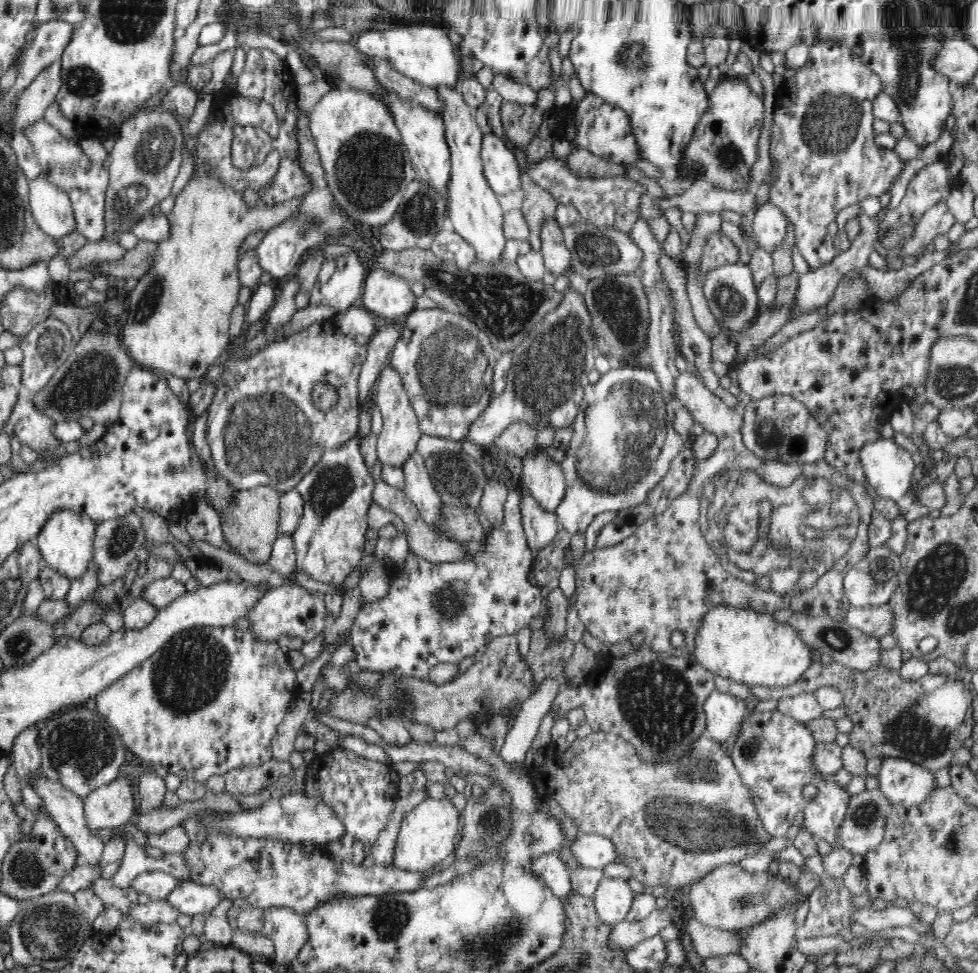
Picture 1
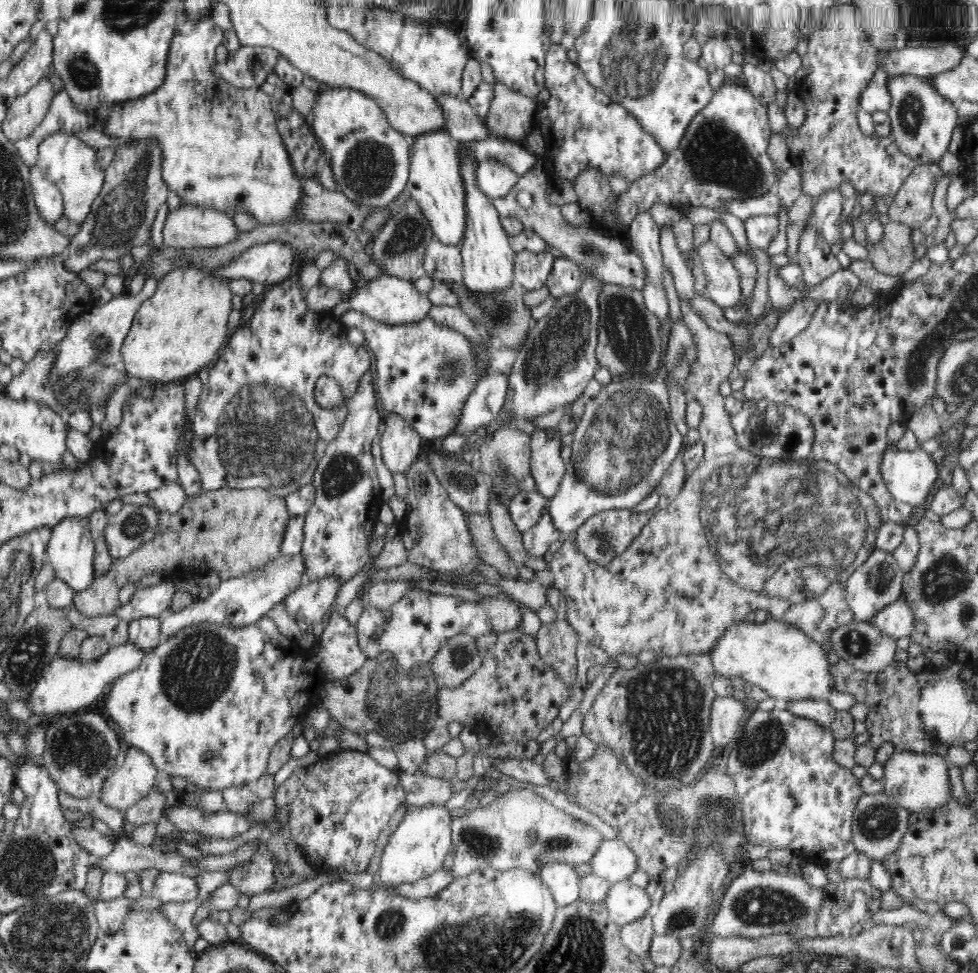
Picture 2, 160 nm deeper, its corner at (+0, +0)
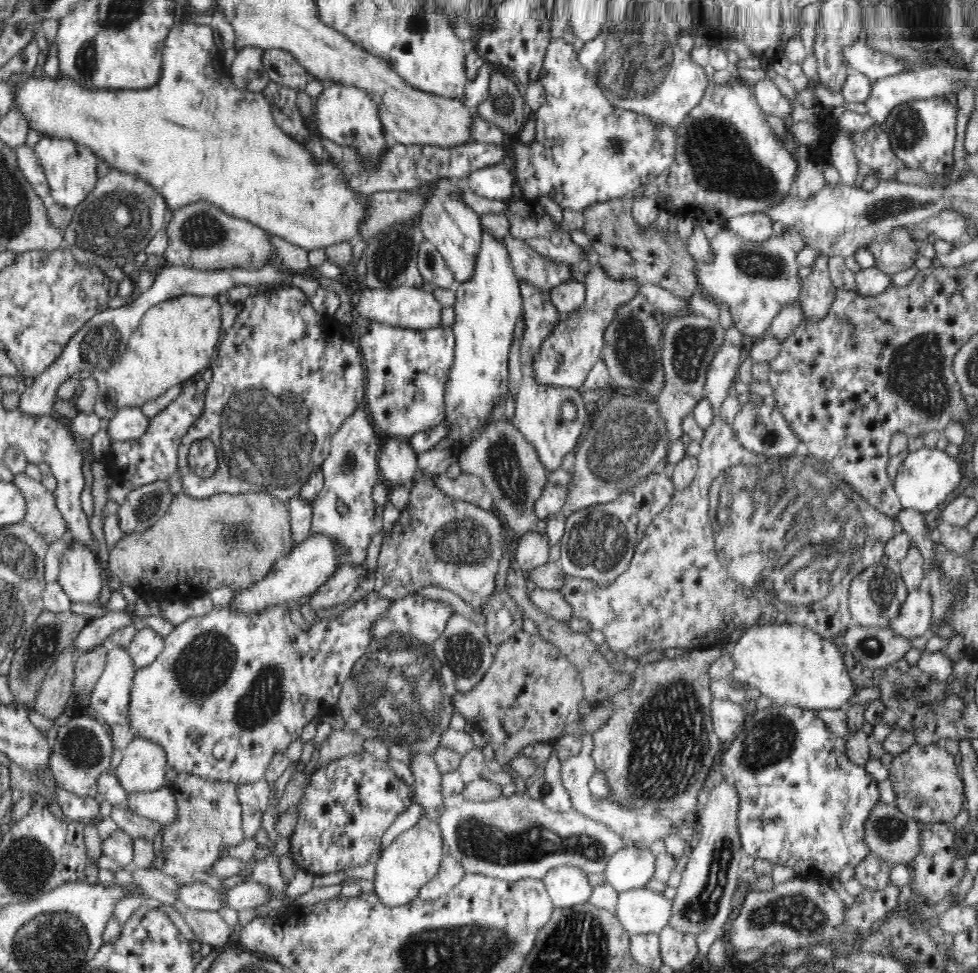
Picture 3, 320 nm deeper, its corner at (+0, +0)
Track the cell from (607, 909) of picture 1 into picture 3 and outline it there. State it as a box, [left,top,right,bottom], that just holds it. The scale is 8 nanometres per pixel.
[615,887,671,935]

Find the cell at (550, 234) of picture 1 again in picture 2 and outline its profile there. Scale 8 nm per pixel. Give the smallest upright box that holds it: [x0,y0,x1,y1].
[547,257,583,299]

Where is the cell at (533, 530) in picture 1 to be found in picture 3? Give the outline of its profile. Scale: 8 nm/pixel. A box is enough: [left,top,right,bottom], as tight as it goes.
[514,529,549,574]

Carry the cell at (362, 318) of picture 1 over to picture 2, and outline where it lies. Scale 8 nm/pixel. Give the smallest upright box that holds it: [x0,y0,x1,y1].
[340,309,486,442]

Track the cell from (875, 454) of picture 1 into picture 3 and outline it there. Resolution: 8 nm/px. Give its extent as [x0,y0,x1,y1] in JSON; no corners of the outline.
[893,447,962,514]

